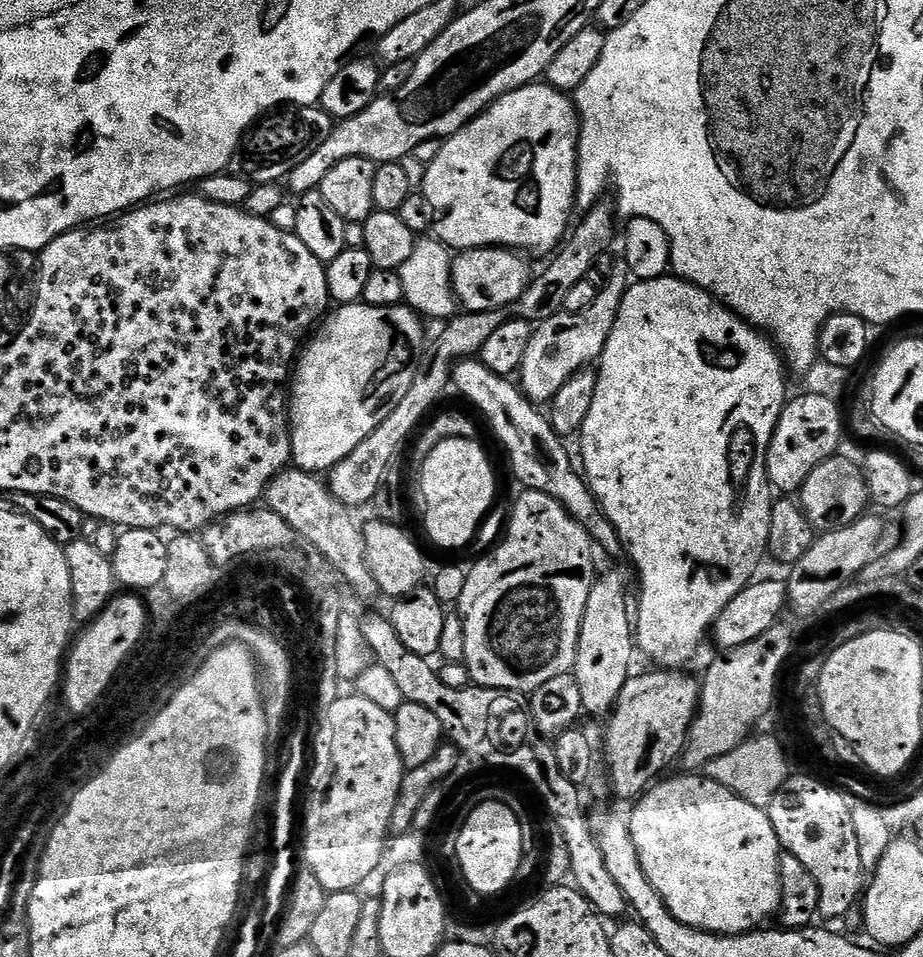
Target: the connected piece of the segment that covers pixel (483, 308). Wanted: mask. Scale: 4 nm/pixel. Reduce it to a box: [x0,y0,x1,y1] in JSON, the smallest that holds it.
[452,248,534,313]

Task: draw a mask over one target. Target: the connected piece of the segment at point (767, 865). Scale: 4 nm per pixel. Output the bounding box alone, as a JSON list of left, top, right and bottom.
[626,775,782,936]

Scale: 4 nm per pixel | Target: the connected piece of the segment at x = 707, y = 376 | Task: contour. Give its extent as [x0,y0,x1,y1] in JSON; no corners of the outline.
[578,274,789,670]

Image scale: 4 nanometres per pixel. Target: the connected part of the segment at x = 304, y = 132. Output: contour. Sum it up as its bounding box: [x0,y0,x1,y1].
[227,106,324,184]

